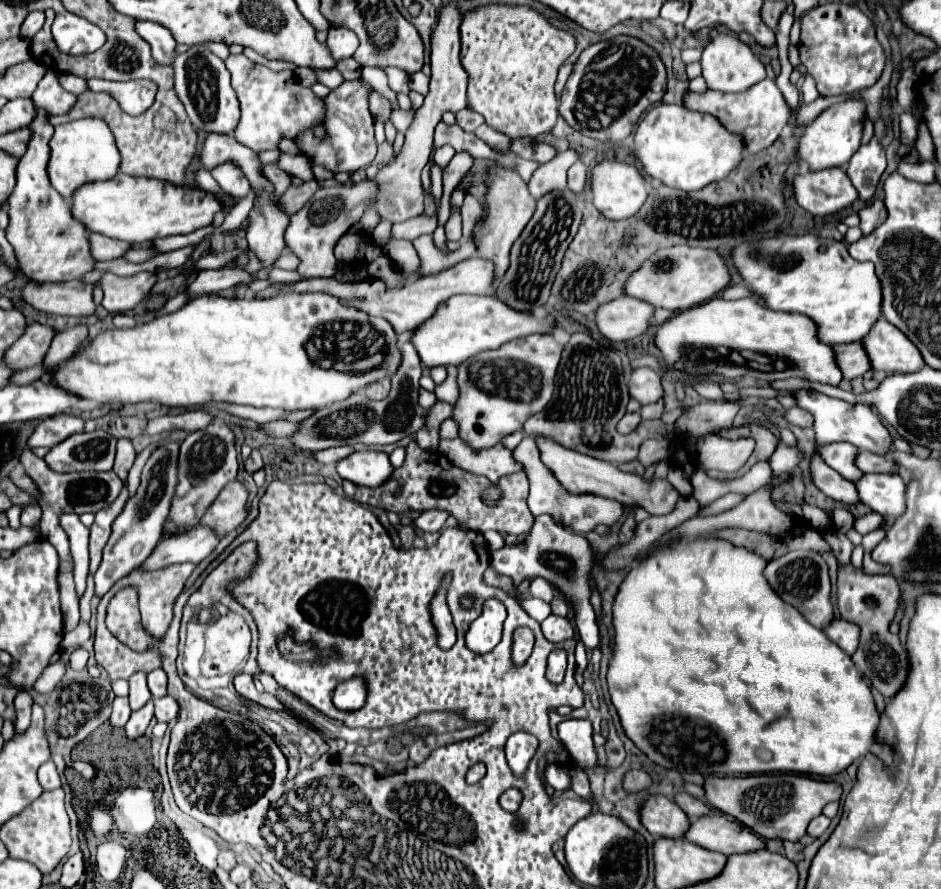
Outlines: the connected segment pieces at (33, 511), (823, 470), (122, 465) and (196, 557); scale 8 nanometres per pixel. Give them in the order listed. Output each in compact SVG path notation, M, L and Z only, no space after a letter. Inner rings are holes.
M38 504L24 506L24 508L22 508L22 518L20 518L20 522L22 522L22 526L34 526L34 524L40 522L40 516L42 516L42 512L40 512L40 506L38 506Z
M812 458L812 480L828 498L844 506L860 504L860 496L854 482L844 480L838 472L828 468L822 458Z
M120 438L118 440L118 452L116 452L116 462L114 462L114 472L120 476L122 482L126 482L126 476L134 464L136 452L132 446L130 438Z
M198 524L184 534L172 536L168 540L158 542L154 552L146 558L144 568L162 568L178 562L202 562L218 544L216 532L204 524Z

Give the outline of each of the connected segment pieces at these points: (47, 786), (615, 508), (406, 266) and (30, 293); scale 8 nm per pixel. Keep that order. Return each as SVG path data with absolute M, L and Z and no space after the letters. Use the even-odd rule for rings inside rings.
M48 760L46 764L40 766L40 770L38 770L38 780L40 780L40 784L42 784L44 790L54 790L54 788L60 786L60 776L58 776L56 766L54 766L52 760Z
M524 436L524 440L514 448L516 452L516 460L520 460L520 464L524 464L524 470L528 474L530 480L530 496L528 496L528 508L534 516L540 514L548 514L552 516L560 526L568 528L570 532L576 534L586 534L590 530L594 530L596 524L604 524L604 526L612 526L614 522L618 522L618 518L622 516L622 504L612 500L612 498L604 498L604 496L596 496L596 494L572 494L568 492L552 474L550 468L546 468L540 460L540 450L536 448L534 438Z
M390 240L384 246L384 252L408 274L418 274L420 272L420 256L414 250L410 240Z
M74 280L72 284L32 284L24 286L24 300L40 312L86 318L96 312L94 284Z

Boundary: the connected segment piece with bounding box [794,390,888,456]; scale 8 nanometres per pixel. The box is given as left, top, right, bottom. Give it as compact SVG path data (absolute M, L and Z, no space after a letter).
M796 390L794 398L800 408L808 410L814 416L816 428L816 447L826 446L830 442L850 442L860 450L870 450L874 454L888 454L888 434L882 430L878 416L864 404L848 404L838 398L830 398L816 390Z

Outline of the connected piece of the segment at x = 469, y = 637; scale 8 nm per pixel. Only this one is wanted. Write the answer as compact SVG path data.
M488 598L484 602L482 614L470 624L466 632L466 648L478 654L490 652L500 642L504 618L504 604L496 598Z

